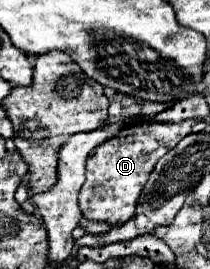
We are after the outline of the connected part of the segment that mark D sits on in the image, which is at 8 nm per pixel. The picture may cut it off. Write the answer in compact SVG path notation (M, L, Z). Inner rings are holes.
M194 119L182 123L142 121L138 125L126 125L116 137L96 147L94 155L88 157L86 183L82 185L78 197L82 215L90 221L106 221L112 227L124 225L128 219L132 219L138 195L146 185L156 161L176 147L178 141L190 133L194 123Z

